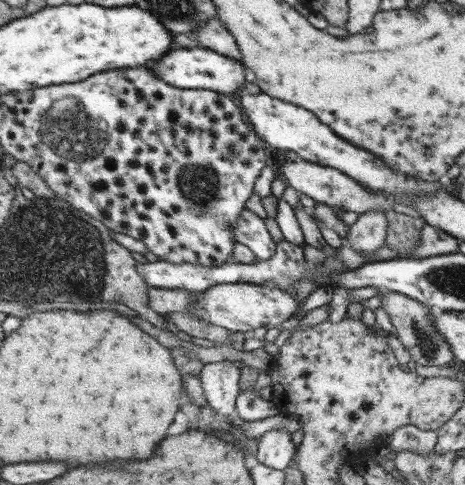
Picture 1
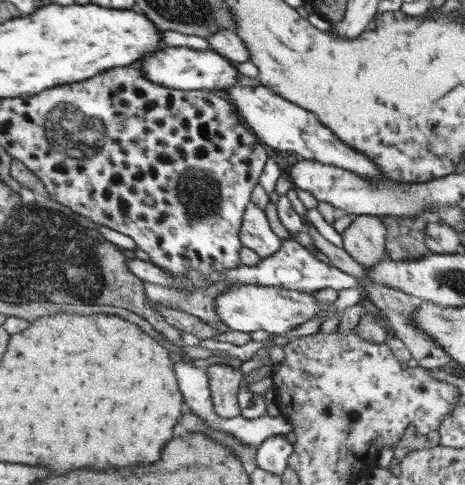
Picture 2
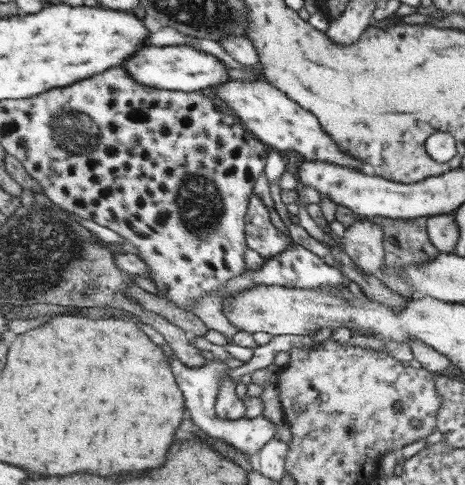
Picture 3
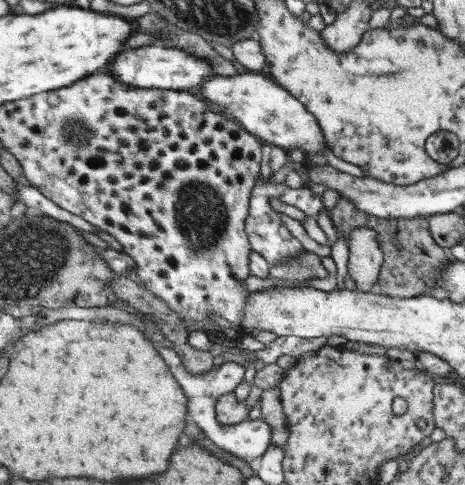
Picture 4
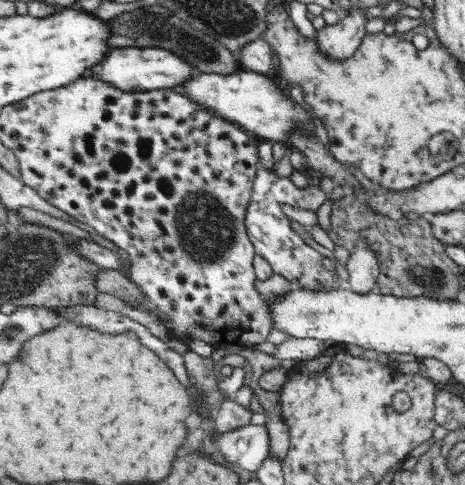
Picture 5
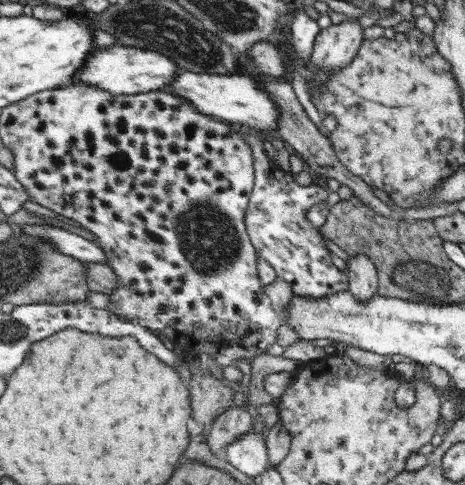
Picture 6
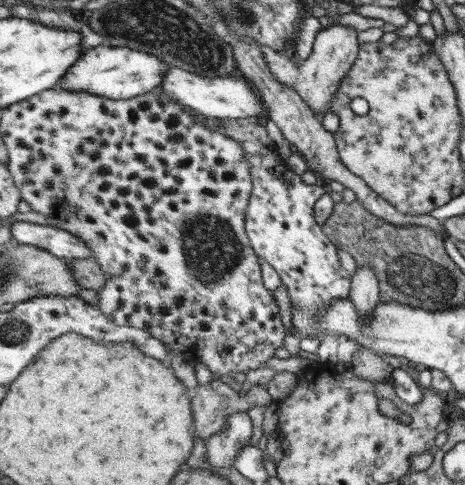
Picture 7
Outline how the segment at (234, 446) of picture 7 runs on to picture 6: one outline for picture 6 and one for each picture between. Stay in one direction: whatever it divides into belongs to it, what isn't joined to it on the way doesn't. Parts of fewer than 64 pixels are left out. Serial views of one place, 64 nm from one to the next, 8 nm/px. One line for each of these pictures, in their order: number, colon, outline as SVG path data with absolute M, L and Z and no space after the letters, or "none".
6: M229 408L225 414L217 418L217 422L209 430L209 444L217 456L227 458L227 450L233 442L241 440L255 426L255 418L245 408Z

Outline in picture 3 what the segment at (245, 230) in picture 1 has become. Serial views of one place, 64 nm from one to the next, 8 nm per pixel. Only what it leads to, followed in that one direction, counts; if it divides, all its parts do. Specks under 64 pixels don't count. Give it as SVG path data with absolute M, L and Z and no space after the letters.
M253 196L249 206L247 234L249 234L249 250L259 252L267 260L277 258L285 250L289 250L289 246L295 246L289 234L281 234L281 230L277 230L271 224L271 212L259 196Z

